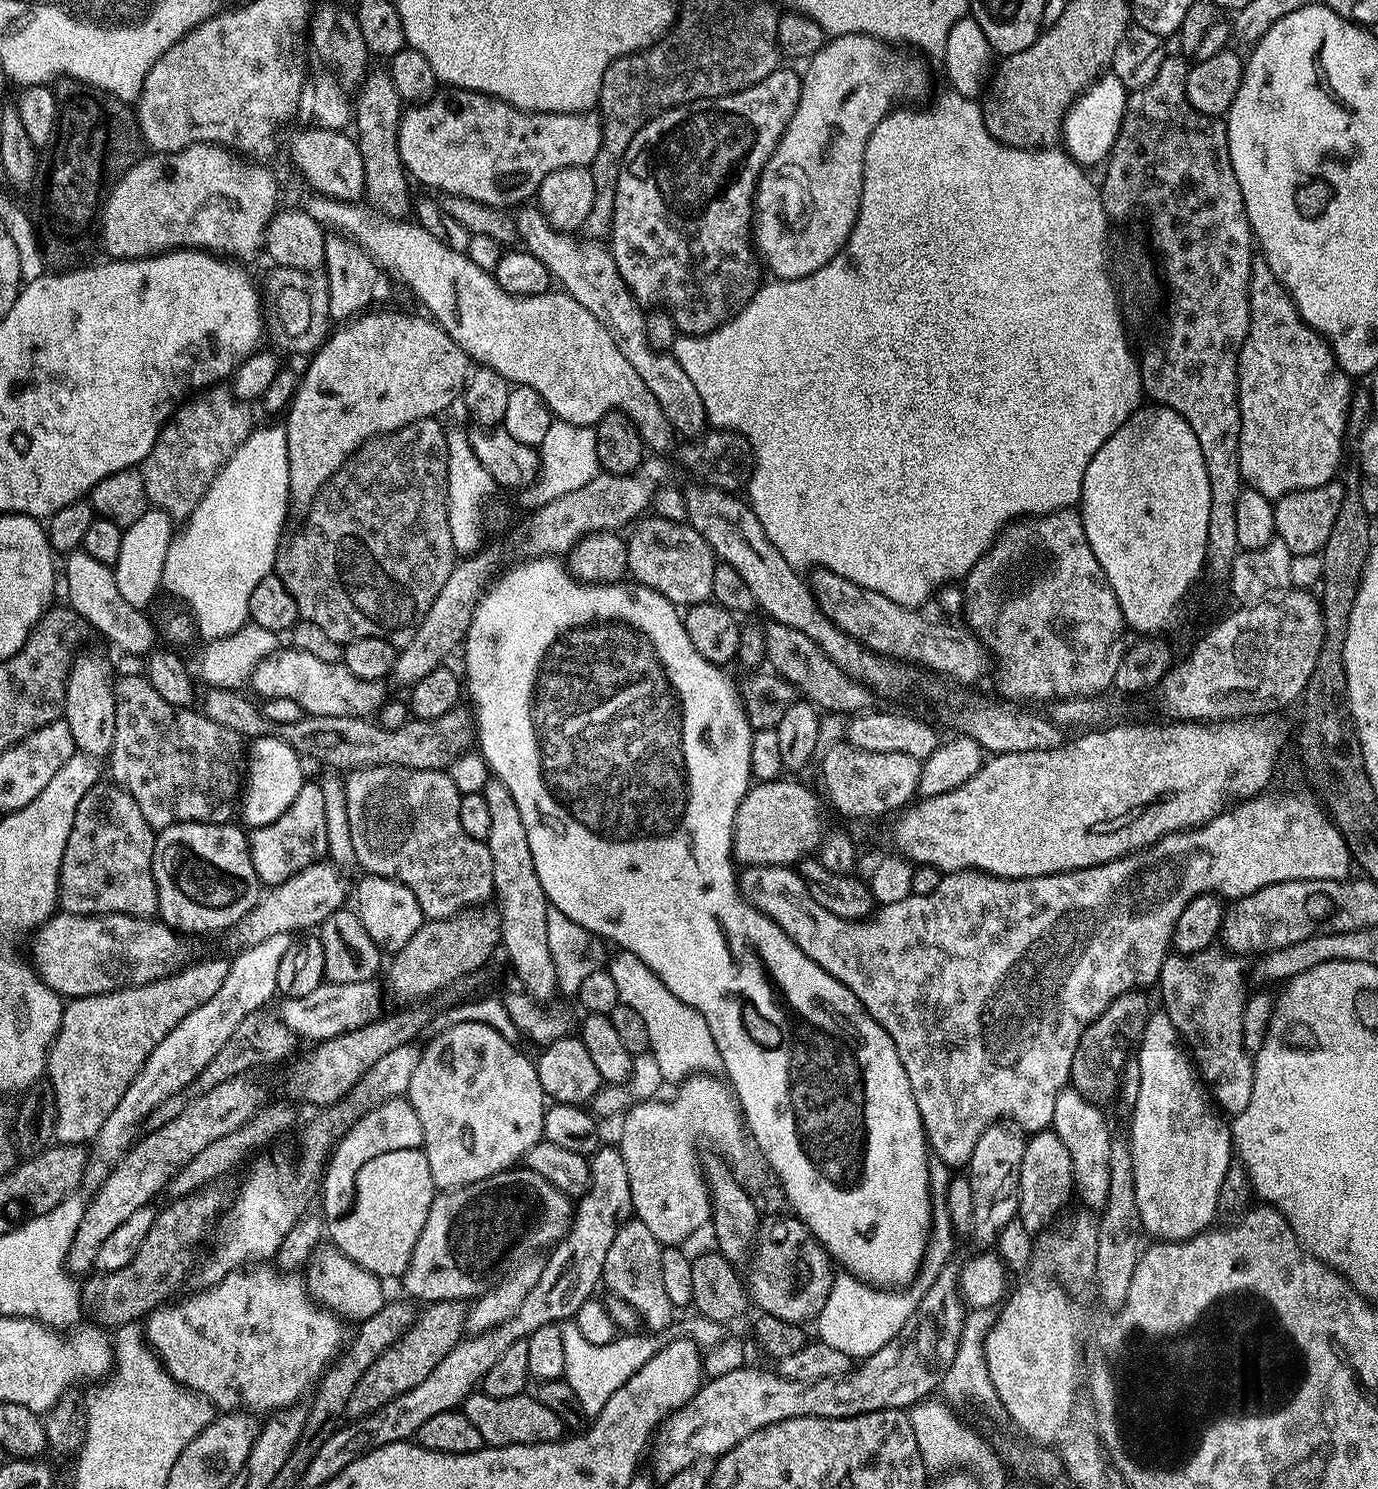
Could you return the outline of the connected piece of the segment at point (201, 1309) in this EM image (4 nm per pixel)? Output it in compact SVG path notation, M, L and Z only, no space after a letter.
M260 1262L226 1274L218 1283L201 1289L185 1300L177 1299L154 1309L146 1318L146 1339L178 1383L205 1396L221 1413L247 1410L252 1414L275 1414L299 1405L345 1347L345 1321L313 1300L299 1271L285 1272L271 1263Z

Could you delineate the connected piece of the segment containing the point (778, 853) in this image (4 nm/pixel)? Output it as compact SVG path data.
M796 778L753 783L738 806L732 835L732 858L740 866L795 865L819 849L826 835L820 800Z

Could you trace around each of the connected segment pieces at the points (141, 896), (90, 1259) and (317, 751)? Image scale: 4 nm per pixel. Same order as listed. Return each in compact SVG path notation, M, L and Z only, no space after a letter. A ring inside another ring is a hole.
M101 782L86 790L74 813L70 838L66 838L66 854L62 854L59 907L83 916L155 917L160 911L152 869L156 838L125 788Z
M248 1074L235 1076L214 1086L214 1090L194 1098L194 1102L190 1102L190 1106L186 1106L186 1110L174 1118L174 1122L166 1122L166 1126L148 1132L145 1140L144 1137L137 1139L95 1191L96 1197L87 1201L78 1234L74 1234L74 1242L70 1242L66 1265L69 1272L91 1273L96 1267L98 1250L106 1243L106 1238L110 1238L110 1234L114 1234L114 1230L118 1230L118 1226L122 1226L122 1222L134 1214L134 1210L149 1207L152 1199L167 1189L180 1168L197 1157L210 1142L233 1133L255 1118L266 1104L266 1099L263 1086L252 1078Z
M231 686L205 687L198 700L199 711L210 718L210 722L218 722L218 726L226 726L226 730L234 730L234 734L249 741L254 741L259 736L282 738L287 744L294 746L294 750L301 756L318 758L321 765L334 770L373 768L387 764L410 770L448 770L458 757L473 747L476 738L473 713L467 707L464 709L464 706L442 714L442 718L409 718L406 726L401 726L399 730L386 730L375 719L362 716L330 718L306 714L298 722L270 722L261 705L251 695L248 697L243 696L244 694Z

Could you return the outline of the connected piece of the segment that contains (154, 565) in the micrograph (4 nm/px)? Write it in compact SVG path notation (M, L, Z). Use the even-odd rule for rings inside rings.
M153 508L145 511L133 526L124 529L121 553L118 554L112 569L118 592L135 608L147 609L159 595L163 585L162 571L166 562L166 551L173 535L172 517L160 509Z

